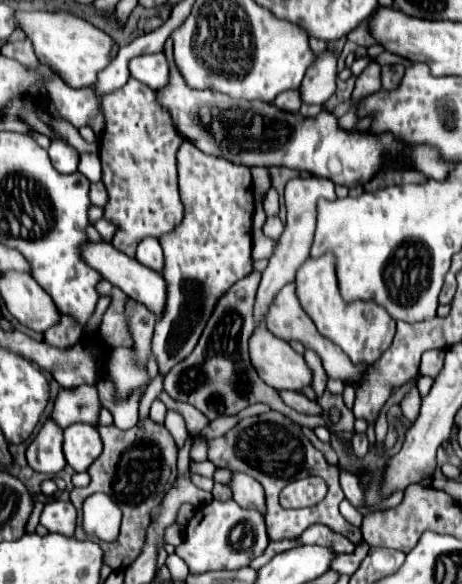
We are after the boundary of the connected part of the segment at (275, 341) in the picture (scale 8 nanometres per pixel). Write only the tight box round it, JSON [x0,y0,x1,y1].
[249,328,311,390]

